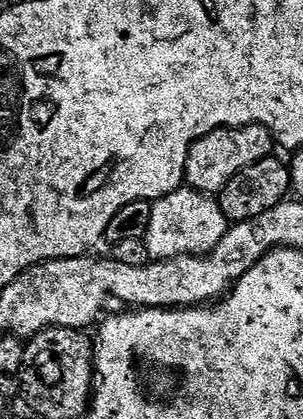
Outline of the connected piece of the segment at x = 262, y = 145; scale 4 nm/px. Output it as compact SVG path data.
M260 125L223 126L214 129L209 135L191 145L184 169L184 180L190 188L200 193L217 195L229 183L229 179L233 179L245 167L272 156L274 149L274 137L267 128Z

